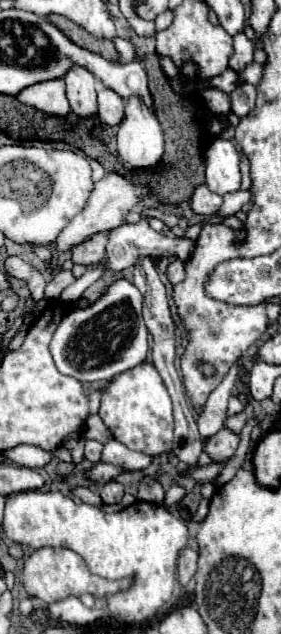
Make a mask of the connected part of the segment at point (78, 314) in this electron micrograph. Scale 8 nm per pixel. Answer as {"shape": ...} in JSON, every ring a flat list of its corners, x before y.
{"shape":[[118,279,86,309,72,309,58,325,50,351,60,373,78,381,110,381,140,365,148,355,148,329,142,319,142,293,132,281]]}

